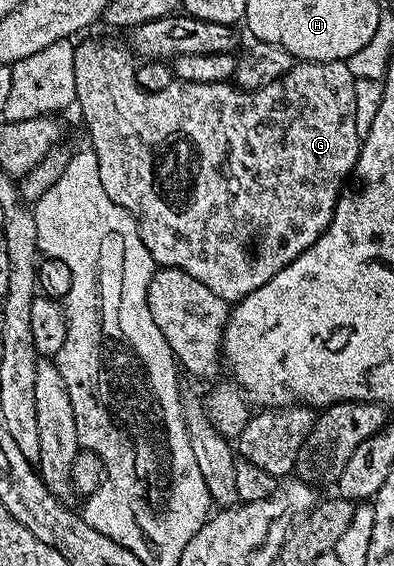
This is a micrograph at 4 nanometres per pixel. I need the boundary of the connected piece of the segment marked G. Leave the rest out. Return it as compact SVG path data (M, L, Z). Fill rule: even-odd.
M88 40L85 44L77 43L73 47L75 103L80 104L84 124L88 127L88 136L92 139L90 151L98 158L98 174L102 188L112 202L122 206L136 219L138 234L142 238L146 250L150 250L152 259L159 265L148 287L150 315L154 318L158 330L162 330L162 338L166 338L179 367L183 371L185 368L190 375L197 376L200 380L208 380L219 370L220 364L222 368L222 345L224 328L228 325L229 302L246 298L246 294L258 290L258 286L266 286L266 282L270 282L270 278L274 278L274 274L278 274L278 270L290 266L290 262L294 262L294 258L298 258L298 254L302 254L308 249L328 229L333 220L333 212L342 195L342 184L355 171L357 159L360 156L362 137L358 134L355 125L354 86L356 77L350 74L345 61L318 62L313 60L293 63L292 69L275 87L266 86L253 92L245 92L228 82L189 84L186 90L180 90L184 92L176 92L177 90L144 92L136 81L137 61L125 45L124 48L120 44L111 44L108 40Z

